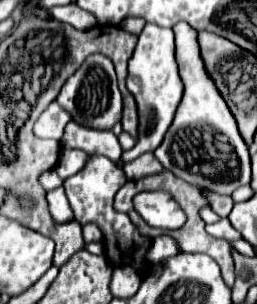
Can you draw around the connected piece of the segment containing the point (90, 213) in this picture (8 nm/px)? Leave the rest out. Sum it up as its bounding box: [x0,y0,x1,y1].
[63,155,151,273]

